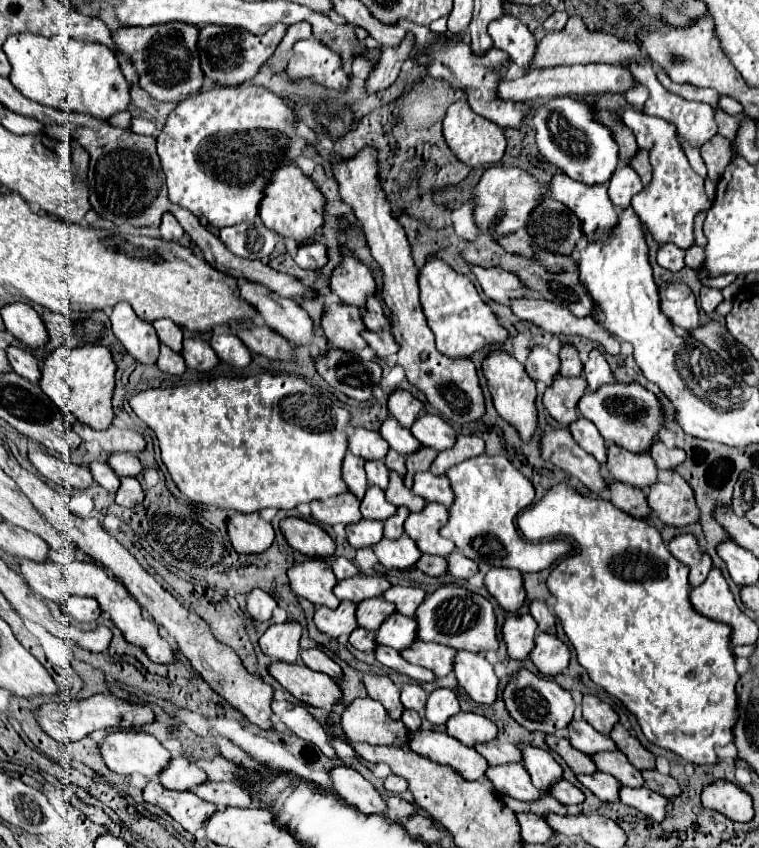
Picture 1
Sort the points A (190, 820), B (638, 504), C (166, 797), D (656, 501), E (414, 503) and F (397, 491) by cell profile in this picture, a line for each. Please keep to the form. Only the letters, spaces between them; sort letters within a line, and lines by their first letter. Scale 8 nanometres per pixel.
A C
B
D
E F

